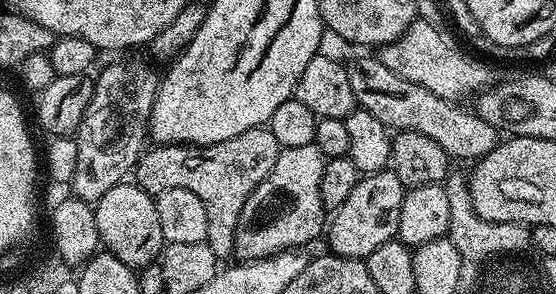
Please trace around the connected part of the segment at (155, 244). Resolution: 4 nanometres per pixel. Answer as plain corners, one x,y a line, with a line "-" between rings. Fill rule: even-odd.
120,184
95,203
93,215
99,224
101,246
123,260
123,264
144,268
160,259
166,241
163,228
159,228
159,212
154,195
141,190
136,184

